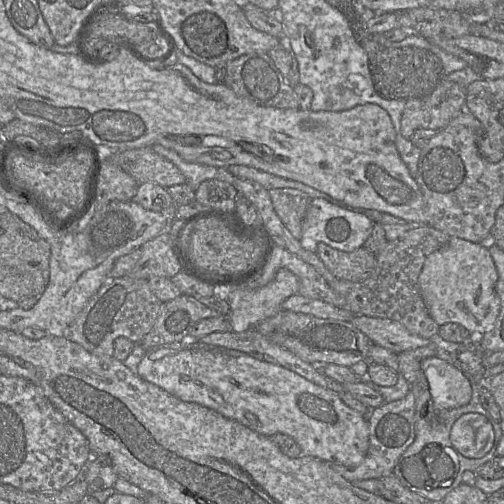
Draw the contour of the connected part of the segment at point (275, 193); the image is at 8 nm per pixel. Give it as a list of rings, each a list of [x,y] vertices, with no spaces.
[[[293,188],[268,190],[273,208],[294,238],[302,235],[302,224],[312,198]]]

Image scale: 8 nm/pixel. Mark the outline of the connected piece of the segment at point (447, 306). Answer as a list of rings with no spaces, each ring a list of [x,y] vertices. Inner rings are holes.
[[[450,237],[445,246],[426,257],[418,277],[418,288],[437,325],[457,323],[472,334],[483,335],[493,329],[500,312],[497,280],[497,269],[484,245]]]

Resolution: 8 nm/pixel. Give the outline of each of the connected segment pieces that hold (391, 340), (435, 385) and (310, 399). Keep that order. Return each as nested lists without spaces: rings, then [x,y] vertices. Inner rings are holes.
[[[354,315],[351,323],[365,334],[372,344],[382,346],[395,354],[425,347],[431,343],[430,339],[411,333],[395,320]]]
[[[446,351],[443,353],[449,358],[428,357],[421,364],[431,398],[437,406],[444,409],[465,406],[472,396],[471,380],[455,365],[449,353]]]
[[[189,338],[146,350],[136,374],[186,402],[194,402],[235,420],[249,429],[271,437],[276,433],[290,436],[302,450],[327,463],[360,464],[369,449],[368,420],[349,408],[333,391],[323,388],[282,366],[258,360],[243,352],[208,345]]]

